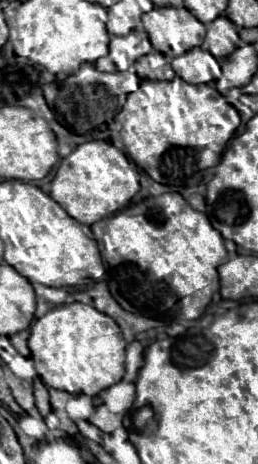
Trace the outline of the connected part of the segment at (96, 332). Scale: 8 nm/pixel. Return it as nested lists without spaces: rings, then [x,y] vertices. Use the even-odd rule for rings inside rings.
[[[73,302],[51,308],[43,318],[33,322],[29,348],[43,384],[69,394],[97,396],[101,390],[119,382],[125,372],[127,342],[117,322],[89,304]]]

